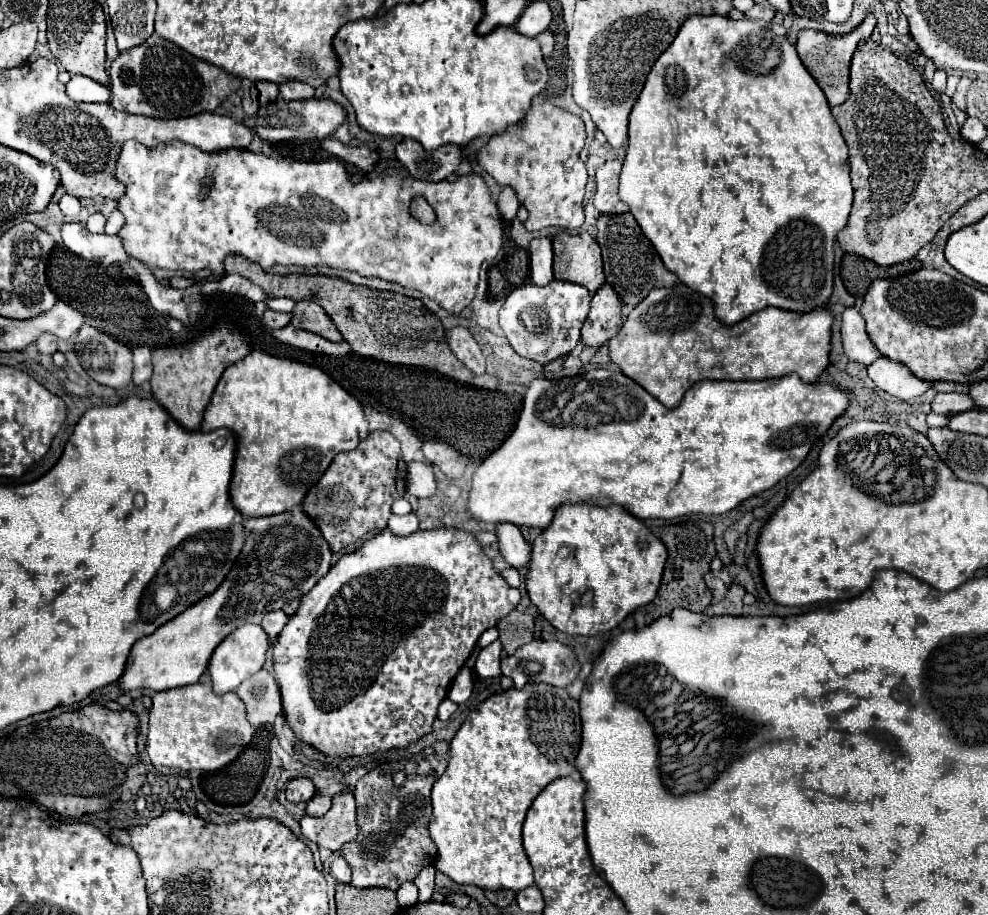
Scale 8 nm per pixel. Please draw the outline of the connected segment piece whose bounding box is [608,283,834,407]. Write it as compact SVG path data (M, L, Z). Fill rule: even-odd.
M678 283L670 289L654 289L650 295L636 305L636 309L626 317L622 331L610 339L610 359L620 367L620 371L642 385L652 397L656 397L666 407L676 407L682 395L700 379L730 379L730 381L762 381L772 377L782 377L788 373L798 373L802 381L816 383L820 373L830 365L832 351L832 323L834 317L830 309L822 307L810 313L794 313L778 307L766 307L736 325L724 325L714 315L714 303Z

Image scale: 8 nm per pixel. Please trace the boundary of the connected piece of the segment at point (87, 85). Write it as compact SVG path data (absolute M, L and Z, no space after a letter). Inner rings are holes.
M72 75L72 79L66 85L66 93L76 103L108 103L110 101L110 89L94 79Z

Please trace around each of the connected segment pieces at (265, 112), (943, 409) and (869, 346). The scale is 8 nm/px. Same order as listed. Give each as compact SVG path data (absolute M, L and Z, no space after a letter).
M278 99L274 103L268 103L258 109L256 115L256 133L260 139L278 143L278 141L290 141L290 139L300 139L300 141L320 141L330 137L346 119L344 109L330 101L330 99L308 99L308 101L284 101Z
M936 393L934 401L932 401L932 411L948 415L948 417L954 415L954 413L968 411L970 407L972 407L970 397L960 395L960 393Z
M850 307L842 313L842 341L844 353L850 361L870 365L880 357L878 349L874 349L874 343L866 337L864 319L856 307Z

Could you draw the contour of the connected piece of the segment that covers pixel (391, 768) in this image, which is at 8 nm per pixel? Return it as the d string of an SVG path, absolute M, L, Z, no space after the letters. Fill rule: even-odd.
M436 741L422 753L388 761L366 773L354 787L358 805L358 839L348 843L340 855L352 869L352 885L358 889L386 887L396 891L404 881L414 881L424 865L436 857L436 845L428 835L432 813L430 789L450 763L450 743ZM380 835L384 853L380 855Z

